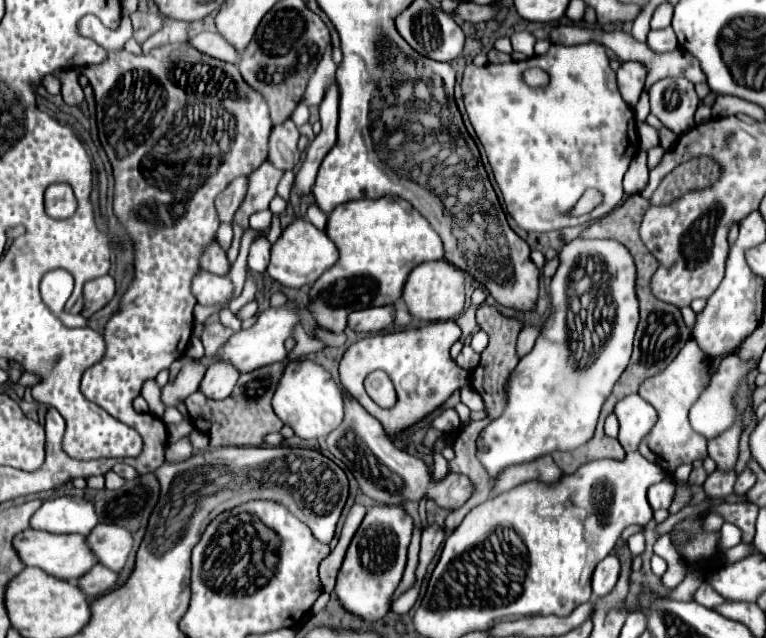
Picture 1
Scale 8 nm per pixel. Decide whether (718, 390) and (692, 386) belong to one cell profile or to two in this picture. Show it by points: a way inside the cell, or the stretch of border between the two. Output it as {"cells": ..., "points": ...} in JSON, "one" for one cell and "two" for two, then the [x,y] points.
{"cells":"two","points":[[708,441],[702,433],[692,427],[689,414],[693,404],[697,403],[699,396],[709,387],[712,373]]}

